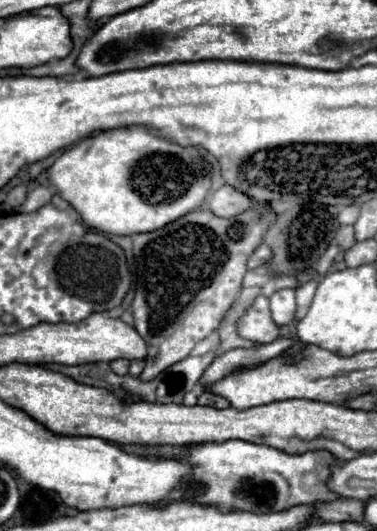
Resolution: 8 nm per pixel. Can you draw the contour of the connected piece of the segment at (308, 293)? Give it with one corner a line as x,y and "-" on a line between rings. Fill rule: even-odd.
312,279
312,281
308,281
308,283
304,283
304,285
300,285
300,287
296,289
296,301
298,301
296,321
300,321
300,319
306,315
310,303
312,303
314,291
316,291
316,283
318,283
318,279

